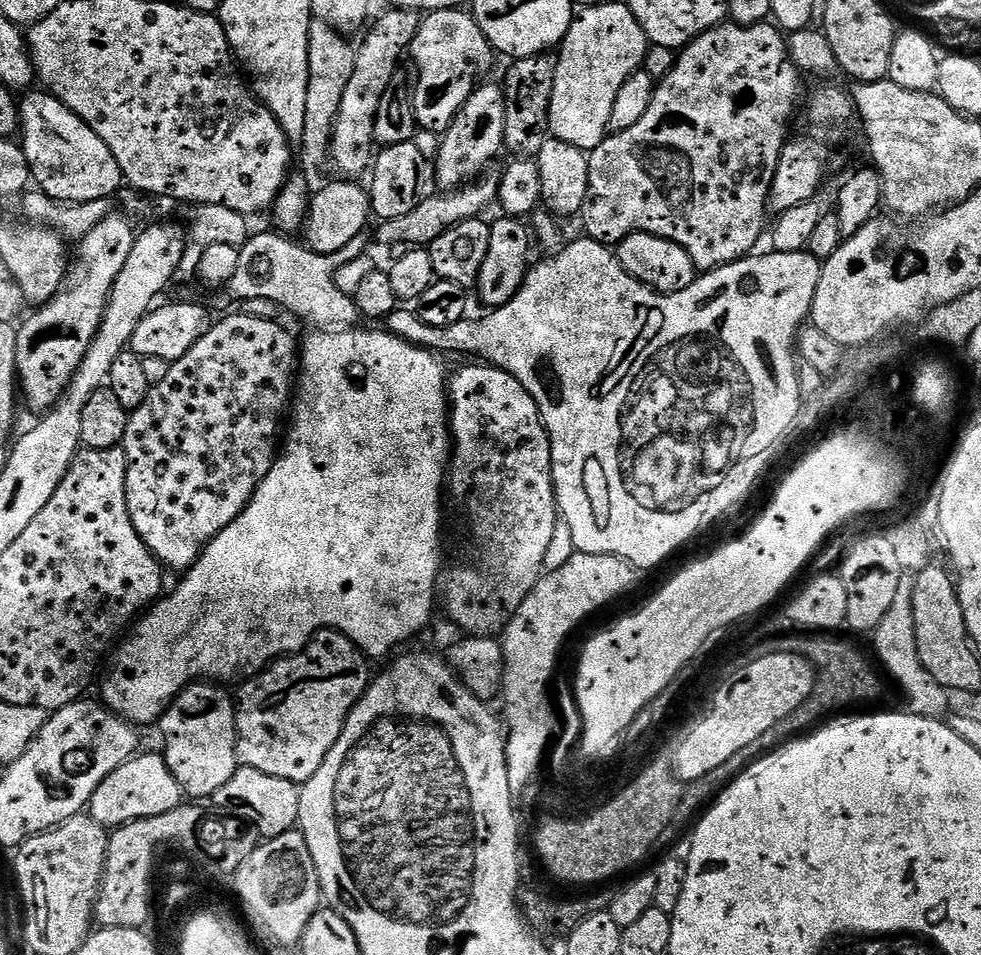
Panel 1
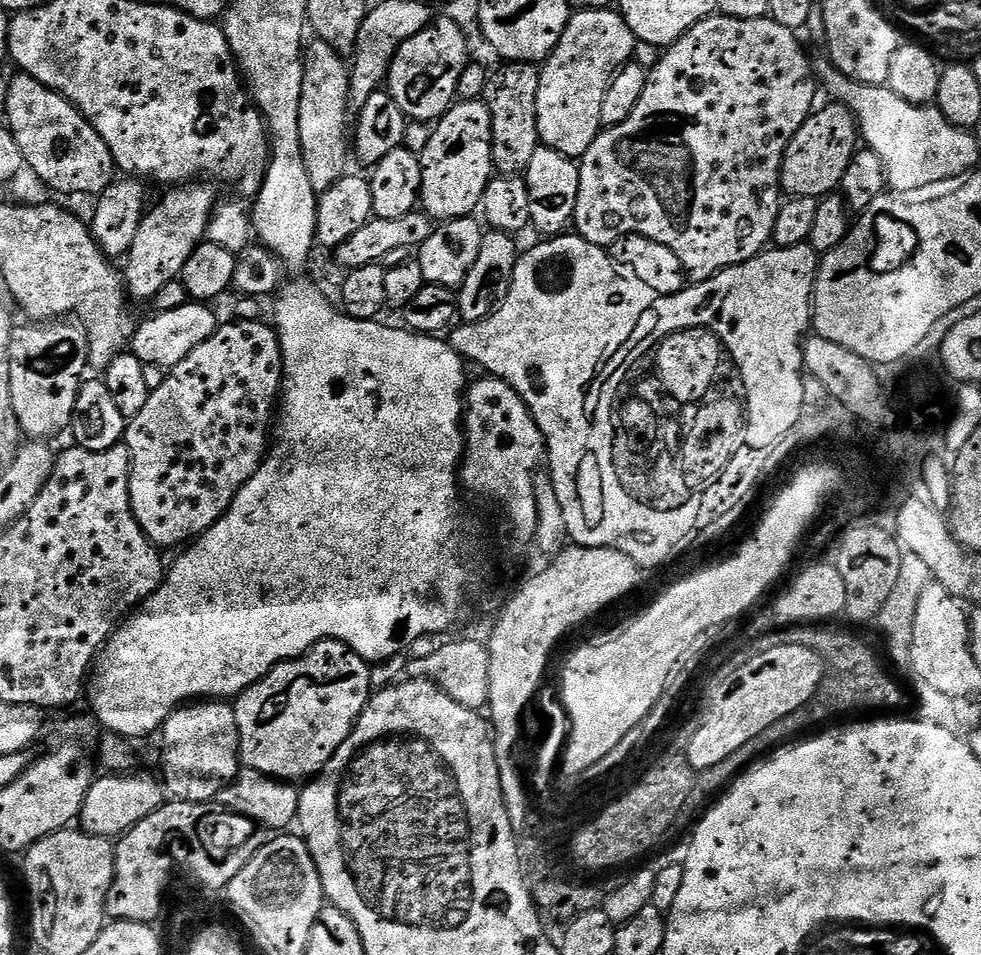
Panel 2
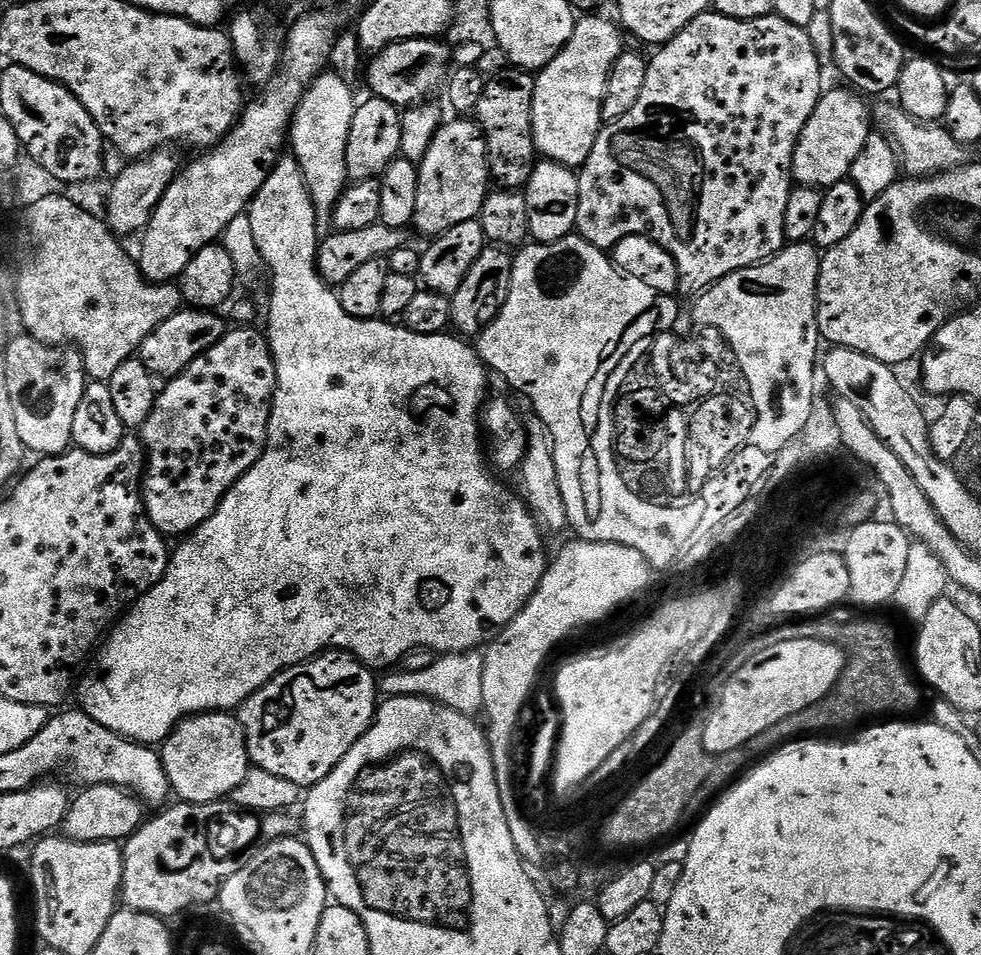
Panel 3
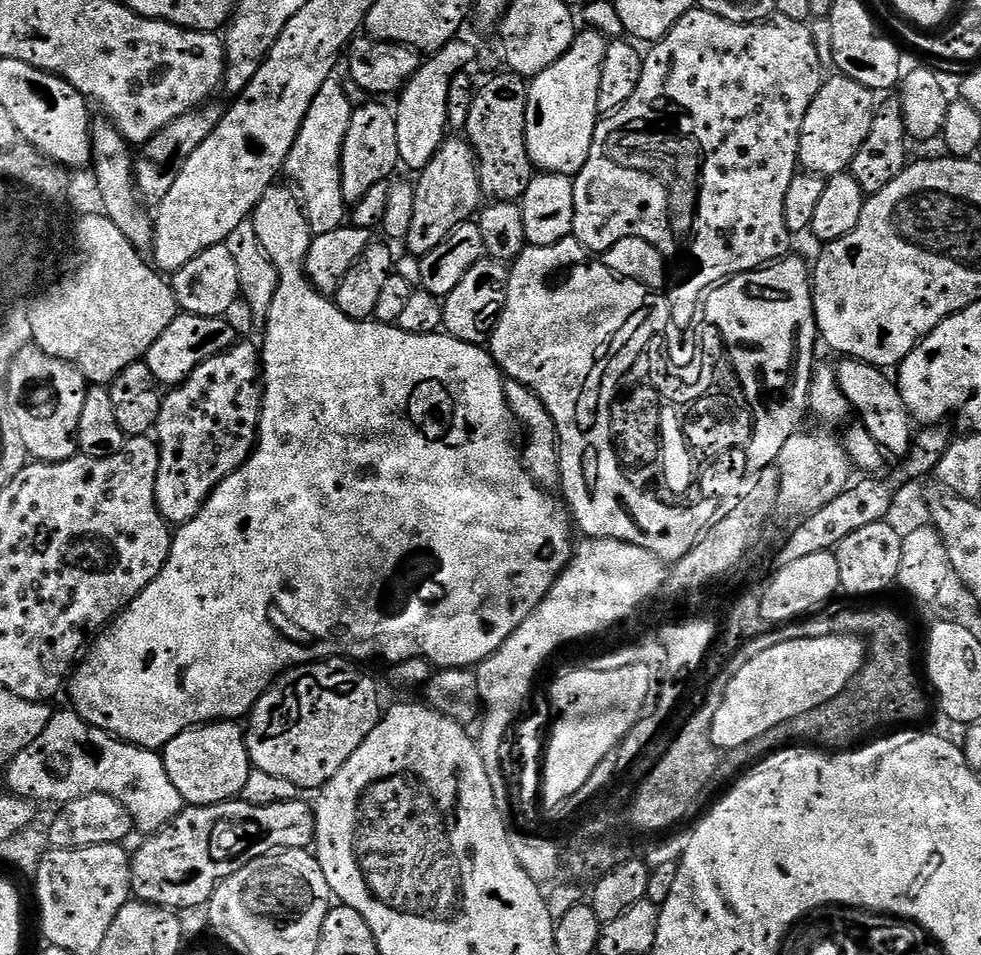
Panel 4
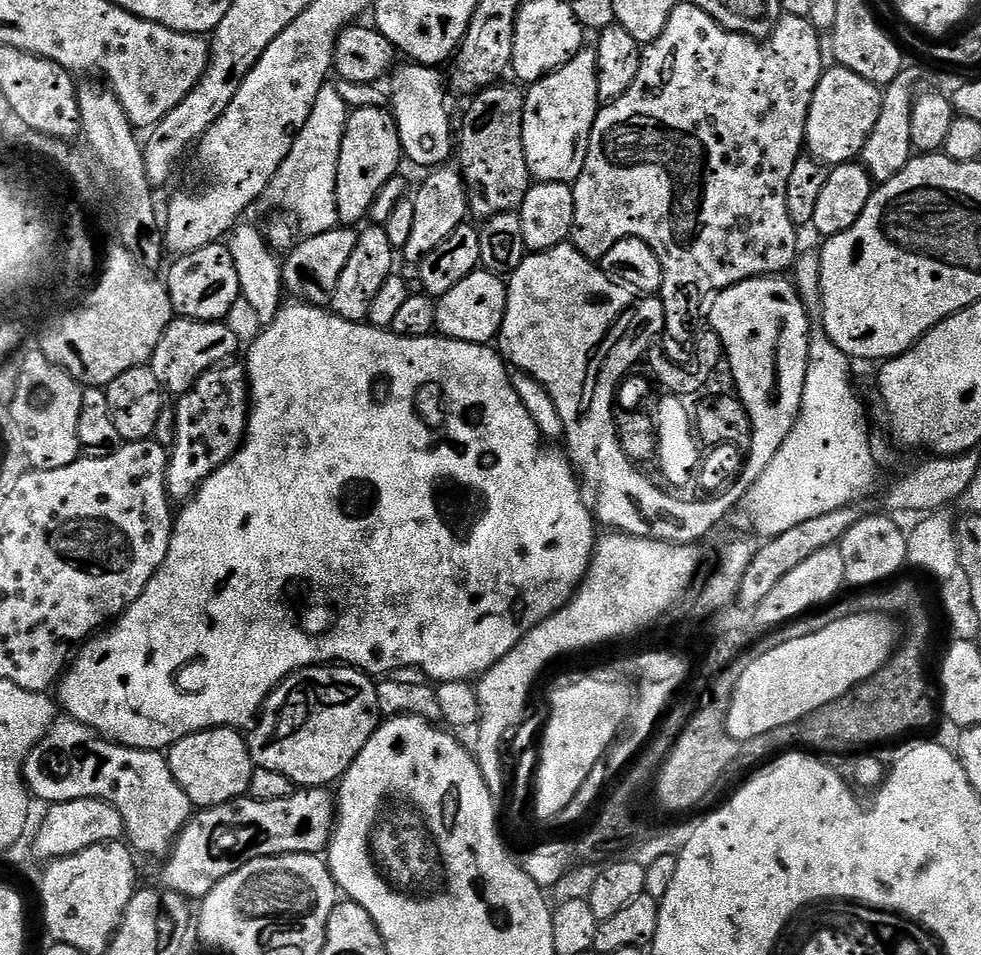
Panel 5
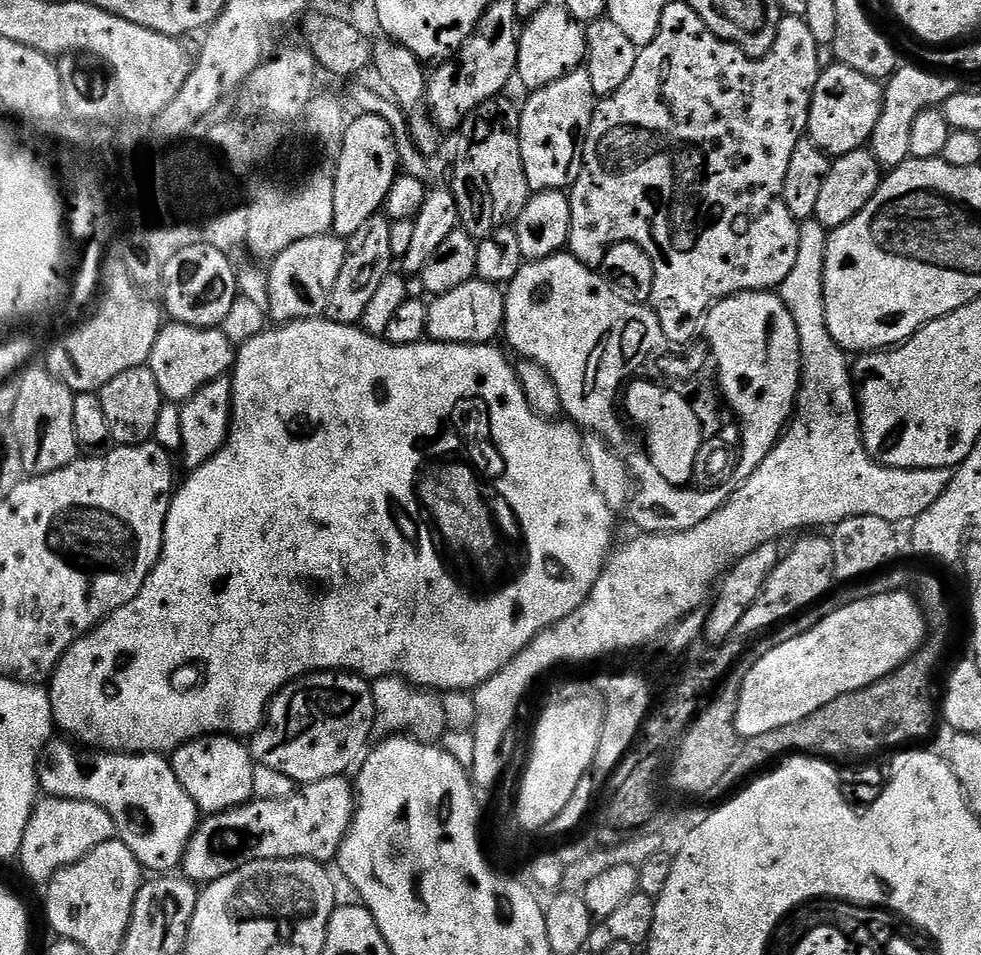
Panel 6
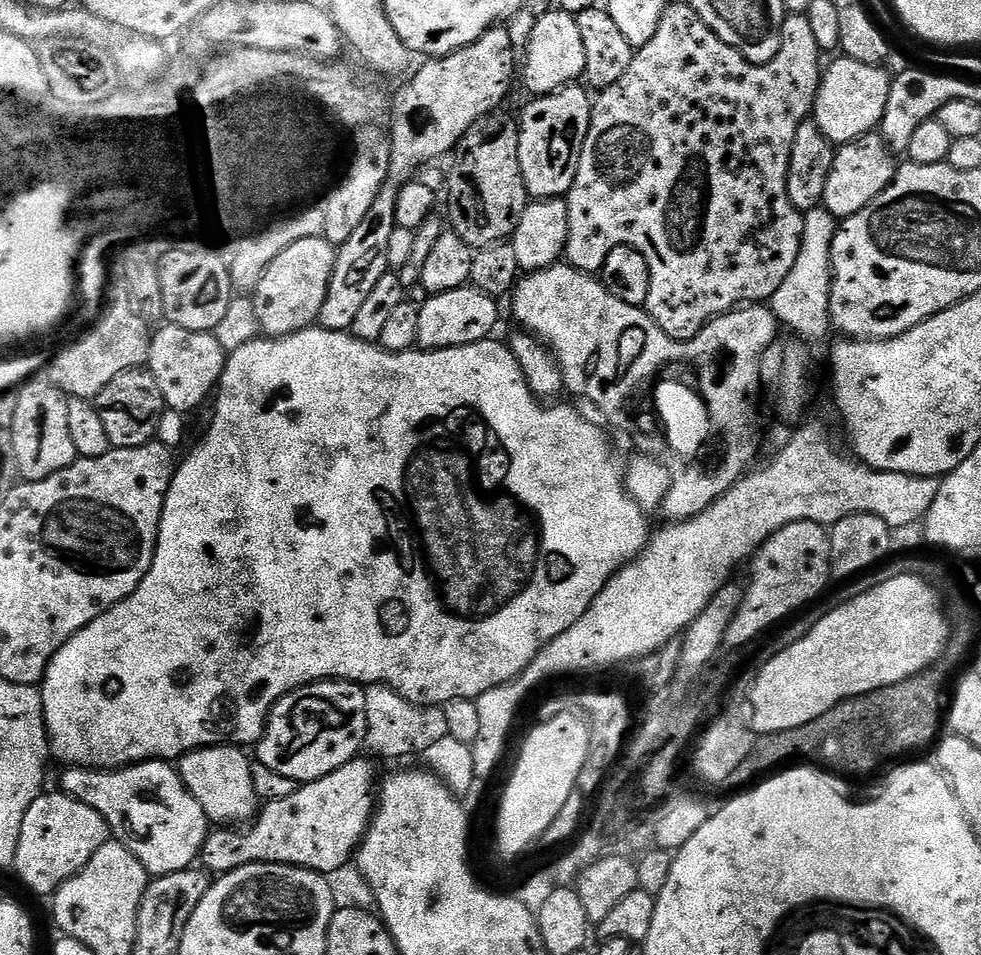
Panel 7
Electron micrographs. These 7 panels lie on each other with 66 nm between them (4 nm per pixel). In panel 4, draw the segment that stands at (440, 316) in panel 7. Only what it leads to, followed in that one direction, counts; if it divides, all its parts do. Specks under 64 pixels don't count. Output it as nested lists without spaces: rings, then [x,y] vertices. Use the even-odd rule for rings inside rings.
[[[479,260],[474,270],[470,270],[470,274],[466,274],[466,278],[462,278],[462,282],[458,282],[458,286],[443,297],[443,331],[467,344],[483,345],[491,337],[500,312],[508,301],[509,271],[509,265],[499,264],[497,260]]]

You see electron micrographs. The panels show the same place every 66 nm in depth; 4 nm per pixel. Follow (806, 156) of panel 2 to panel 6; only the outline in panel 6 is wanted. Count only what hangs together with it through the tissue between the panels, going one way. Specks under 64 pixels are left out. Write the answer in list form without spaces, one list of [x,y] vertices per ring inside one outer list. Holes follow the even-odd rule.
[[[839,62],[825,67],[818,78],[818,86],[814,86],[814,98],[808,111],[807,139],[817,144],[821,150],[827,152],[829,157],[845,156],[851,152],[861,151],[869,143],[874,128],[878,123],[879,114],[882,112],[884,88],[881,81],[866,78],[866,74],[858,74],[850,66]]]

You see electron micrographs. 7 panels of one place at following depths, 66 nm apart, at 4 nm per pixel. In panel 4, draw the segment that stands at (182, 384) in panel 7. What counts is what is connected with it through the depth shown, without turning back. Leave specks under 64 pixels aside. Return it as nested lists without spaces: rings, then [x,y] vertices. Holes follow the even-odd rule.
[[[180,314],[150,346],[146,363],[154,374],[157,384],[161,386],[183,384],[186,378],[190,378],[190,374],[194,374],[194,370],[198,370],[198,366],[202,366],[202,362],[222,354],[237,343],[237,340],[238,335],[234,327],[230,326],[225,317]]]

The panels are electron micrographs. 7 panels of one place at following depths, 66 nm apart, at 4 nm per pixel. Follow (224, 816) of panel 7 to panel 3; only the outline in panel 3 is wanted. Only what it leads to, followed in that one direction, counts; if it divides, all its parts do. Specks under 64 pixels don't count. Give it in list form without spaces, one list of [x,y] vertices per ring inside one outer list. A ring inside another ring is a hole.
[[[201,712],[199,716],[180,721],[162,745],[162,759],[173,793],[185,804],[214,804],[231,797],[232,792],[242,786],[242,778],[246,778],[250,767],[244,728],[239,719],[228,712]]]

